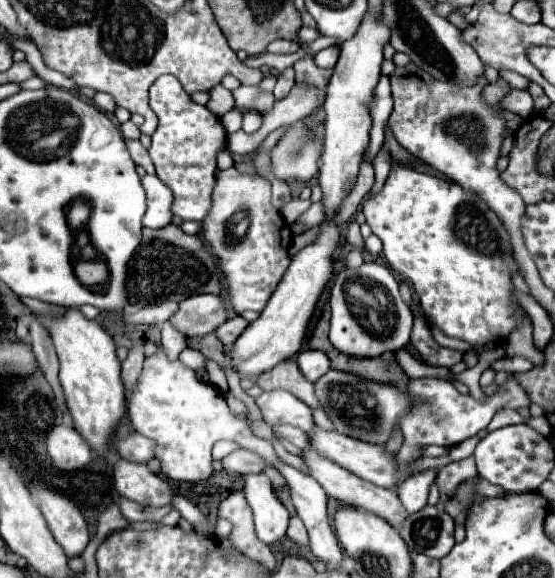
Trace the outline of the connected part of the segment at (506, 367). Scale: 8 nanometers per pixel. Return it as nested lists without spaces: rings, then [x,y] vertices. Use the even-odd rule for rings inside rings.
[[[510,357],[510,359],[498,359],[490,365],[490,369],[494,371],[508,371],[508,373],[522,373],[522,371],[530,371],[534,365],[524,359],[524,357]]]

